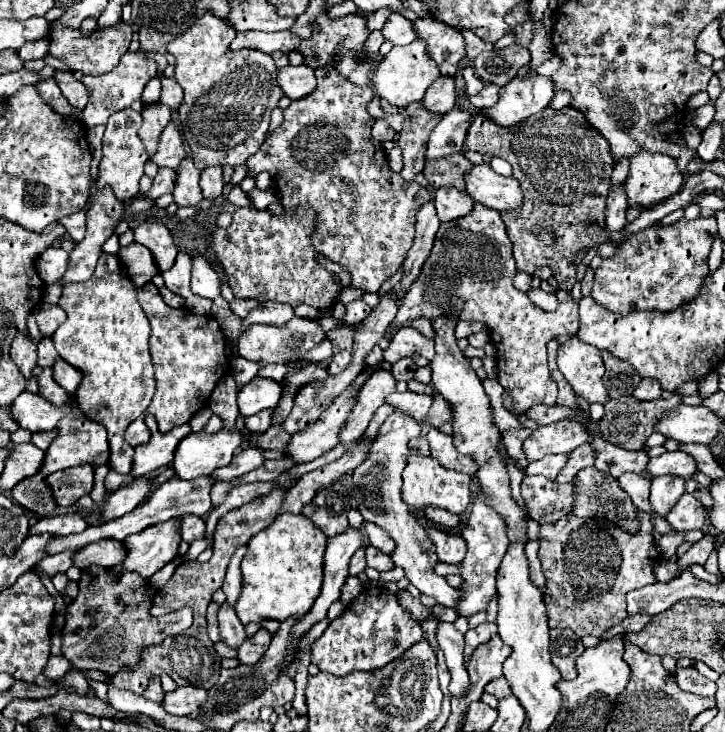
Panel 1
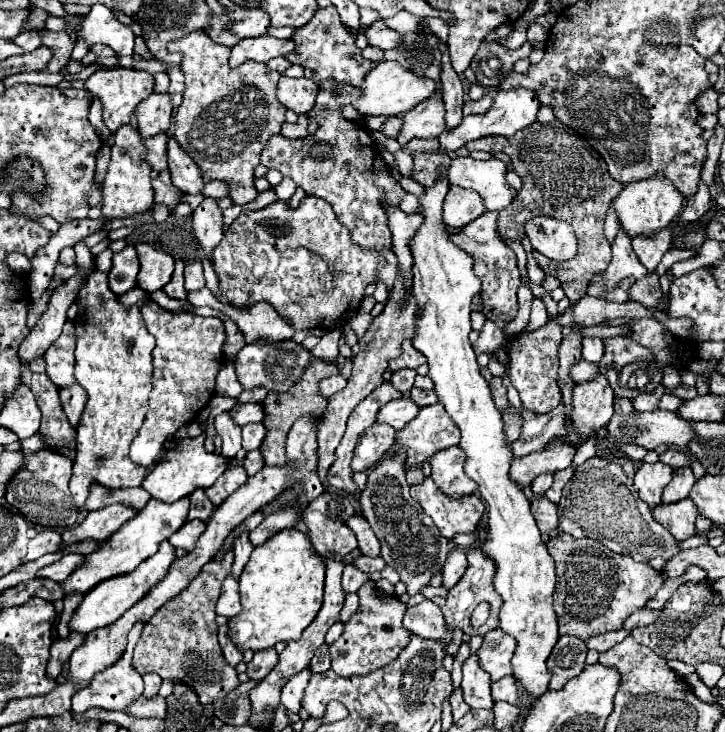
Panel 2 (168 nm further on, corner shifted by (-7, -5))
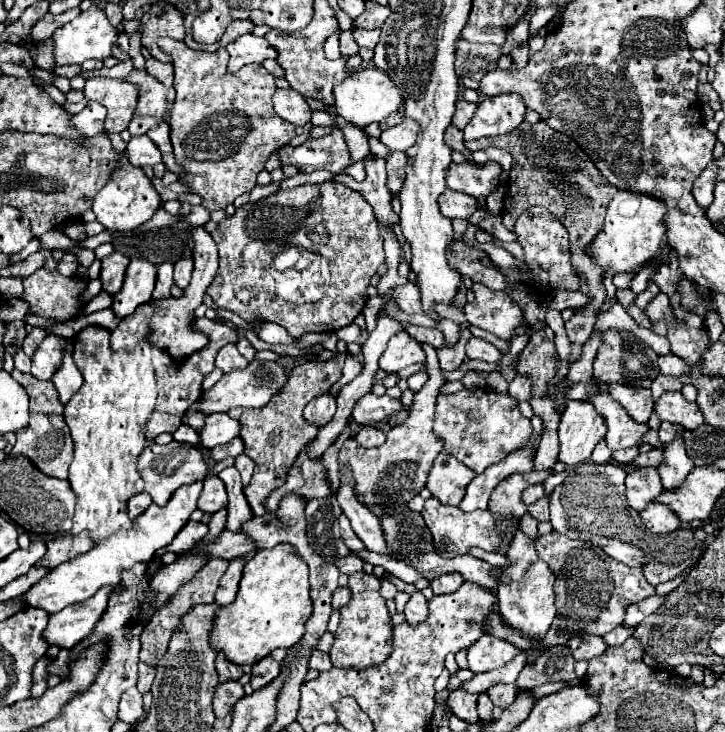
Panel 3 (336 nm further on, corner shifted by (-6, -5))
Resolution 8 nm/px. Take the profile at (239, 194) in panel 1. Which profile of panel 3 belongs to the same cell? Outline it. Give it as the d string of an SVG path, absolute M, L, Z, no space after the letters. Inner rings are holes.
M171 37L159 39L159 47L173 57L175 67L177 97L169 113L169 125L175 161L183 165L183 169L187 169L187 177L183 177L183 181L191 187L193 193L205 199L203 207L207 207L209 211L227 209L227 205L231 205L239 195L249 193L255 187L257 173L263 171L265 161L271 157L271 153L279 147L289 145L289 141L295 137L295 125L283 121L273 111L271 97L277 91L275 77L263 65L257 63L251 63L247 65L247 69L241 69L235 75L231 75L227 71L227 51L223 47L219 47L213 53L195 51L187 47L183 41ZM217 75L223 75L223 81L217 81Z

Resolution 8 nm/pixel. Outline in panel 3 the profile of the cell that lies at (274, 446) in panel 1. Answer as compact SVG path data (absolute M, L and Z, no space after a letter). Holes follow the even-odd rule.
M243 453L243 455L239 455L239 457L235 459L235 469L241 473L243 485L247 485L247 483L251 481L251 475L253 475L253 467L255 467L255 463L253 463L253 461L251 461L251 457L247 457L245 453Z

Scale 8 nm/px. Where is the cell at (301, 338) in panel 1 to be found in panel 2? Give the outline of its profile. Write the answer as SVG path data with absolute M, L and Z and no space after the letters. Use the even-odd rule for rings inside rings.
M280 341L280 343L252 343L246 345L238 357L234 359L236 367L236 379L240 381L242 389L254 389L254 387L264 387L266 391L274 393L284 393L288 391L304 373L304 369L310 365L312 353L302 349L294 341Z

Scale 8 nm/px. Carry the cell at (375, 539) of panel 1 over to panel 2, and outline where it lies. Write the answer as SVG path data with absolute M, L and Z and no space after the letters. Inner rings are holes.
M358 513L352 515L348 519L348 527L354 531L354 535L358 539L358 549L360 549L362 555L368 555L368 557L380 555L380 541L376 539L368 521L362 515L358 515Z

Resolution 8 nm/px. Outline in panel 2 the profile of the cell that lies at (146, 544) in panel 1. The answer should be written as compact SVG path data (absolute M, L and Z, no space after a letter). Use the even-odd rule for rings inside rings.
M164 541L164 543L160 543L158 553L152 559L140 563L132 573L98 583L90 593L84 595L84 599L80 601L76 611L72 613L68 629L74 633L80 633L80 635L86 635L94 629L100 629L100 627L114 623L124 611L128 611L136 601L140 601L140 597L144 597L144 593L148 593L148 589L152 589L152 585L156 585L168 573L168 565L172 565L174 559L176 559L174 547L168 541Z

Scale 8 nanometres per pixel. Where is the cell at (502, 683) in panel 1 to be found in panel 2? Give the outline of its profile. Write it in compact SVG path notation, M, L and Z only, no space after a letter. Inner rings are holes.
M502 677L498 681L492 683L492 697L496 701L506 701L506 703L516 703L518 699L518 687L516 687L516 679L510 677Z

